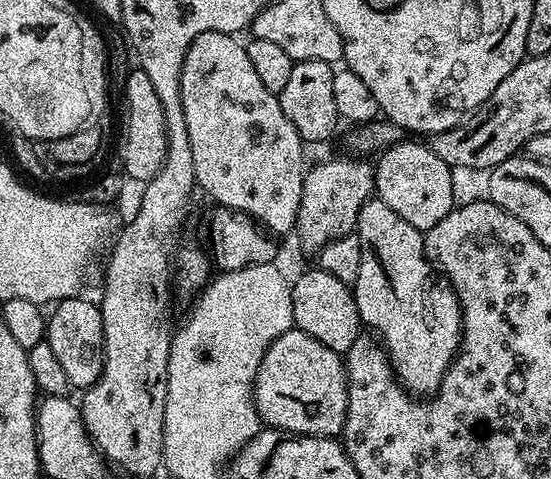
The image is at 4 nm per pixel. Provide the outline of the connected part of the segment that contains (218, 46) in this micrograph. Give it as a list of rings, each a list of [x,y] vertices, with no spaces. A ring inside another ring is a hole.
[[[209,30],[192,44],[182,65],[178,96],[184,104],[188,137],[192,139],[192,160],[196,163],[196,183],[219,207],[239,210],[253,218],[271,235],[286,234],[298,224],[300,192],[302,191],[302,138],[292,128],[292,120],[284,116],[278,96],[268,92],[258,74],[252,69],[245,45],[233,34]]]

